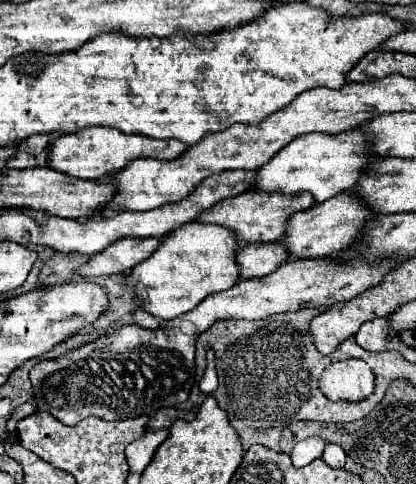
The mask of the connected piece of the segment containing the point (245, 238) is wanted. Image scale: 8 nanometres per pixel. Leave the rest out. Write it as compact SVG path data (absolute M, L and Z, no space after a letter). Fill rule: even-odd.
M246 191L238 197L226 199L222 203L218 203L216 207L204 211L200 215L198 221L202 223L214 223L214 225L222 225L228 227L232 231L236 231L236 237L240 243L256 243L256 241L278 241L286 235L286 221L290 219L290 215L298 213L298 211L306 211L310 207L314 207L316 201L312 197L312 193L294 193L294 195L286 195L286 193L262 193L262 191Z

